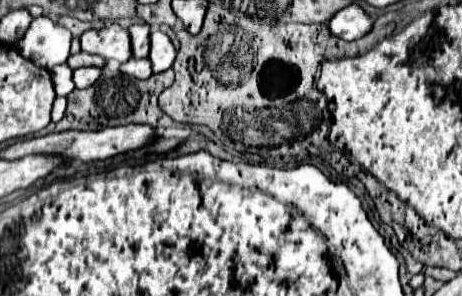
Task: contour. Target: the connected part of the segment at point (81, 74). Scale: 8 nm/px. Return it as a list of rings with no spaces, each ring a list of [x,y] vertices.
[[[77,68],[77,70],[73,70],[75,88],[93,86],[99,80],[99,74],[101,74],[101,68]]]

